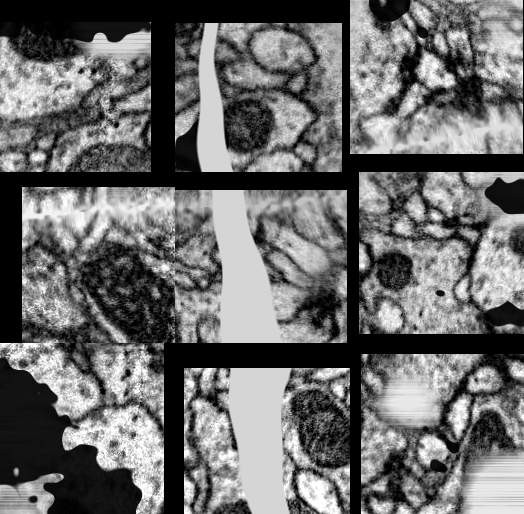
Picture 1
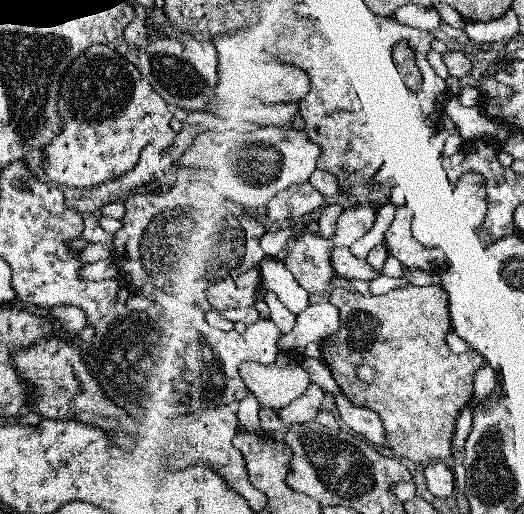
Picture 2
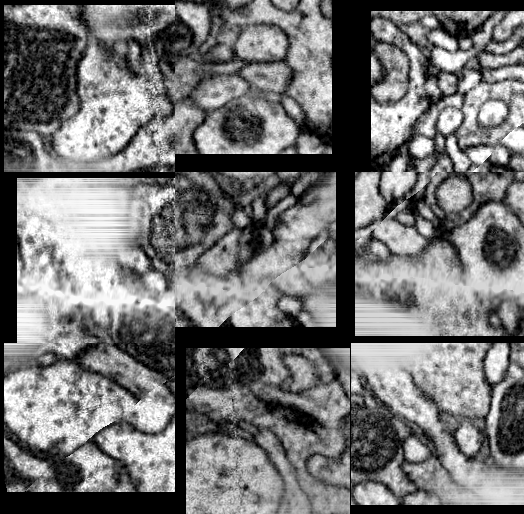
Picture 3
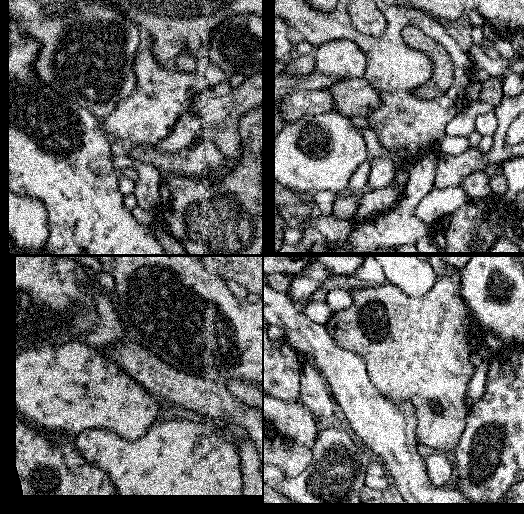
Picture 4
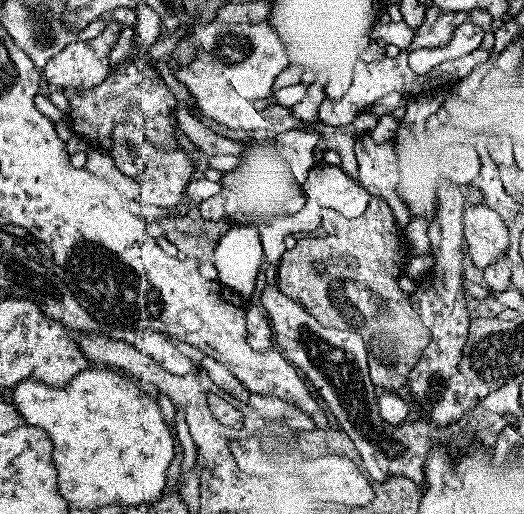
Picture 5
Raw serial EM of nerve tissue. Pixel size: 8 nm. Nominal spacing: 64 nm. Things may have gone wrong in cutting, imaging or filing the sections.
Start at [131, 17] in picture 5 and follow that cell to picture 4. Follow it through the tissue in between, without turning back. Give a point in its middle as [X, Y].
[187, 61]

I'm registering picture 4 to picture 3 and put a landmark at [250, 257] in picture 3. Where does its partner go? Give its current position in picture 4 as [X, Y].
[295, 266]

